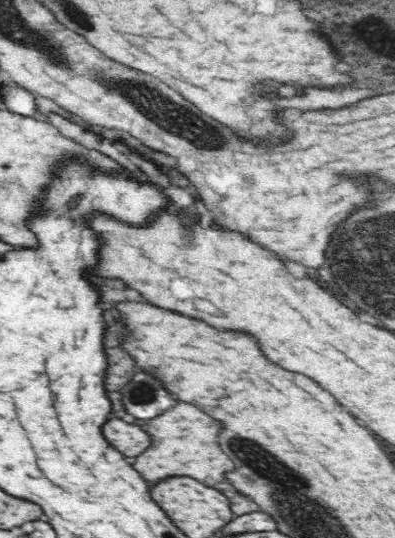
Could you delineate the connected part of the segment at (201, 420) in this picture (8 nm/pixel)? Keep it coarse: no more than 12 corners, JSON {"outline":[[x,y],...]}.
{"outline":[[189,403],[149,419],[147,481],[187,475],[215,487],[233,471],[221,423]]}

